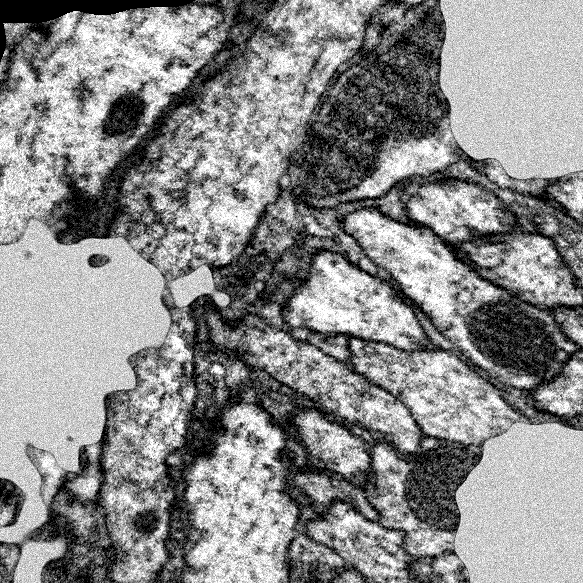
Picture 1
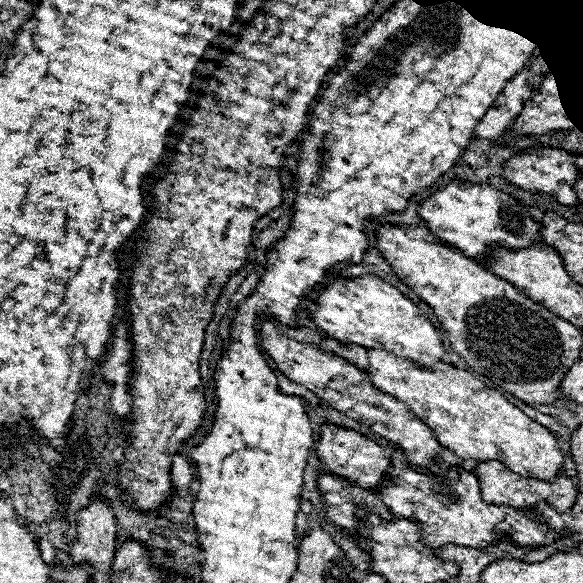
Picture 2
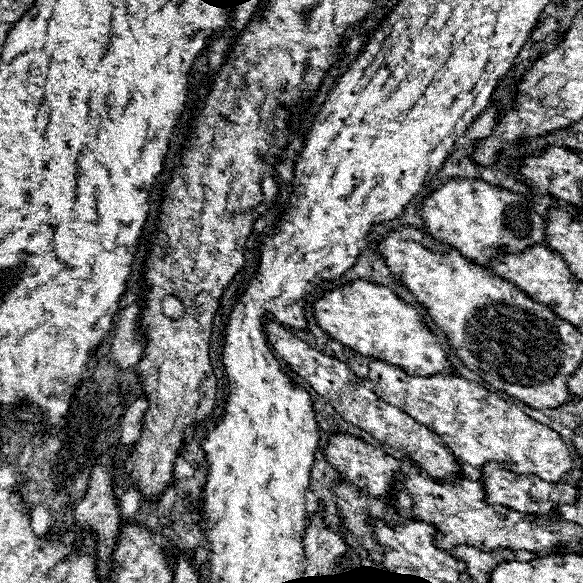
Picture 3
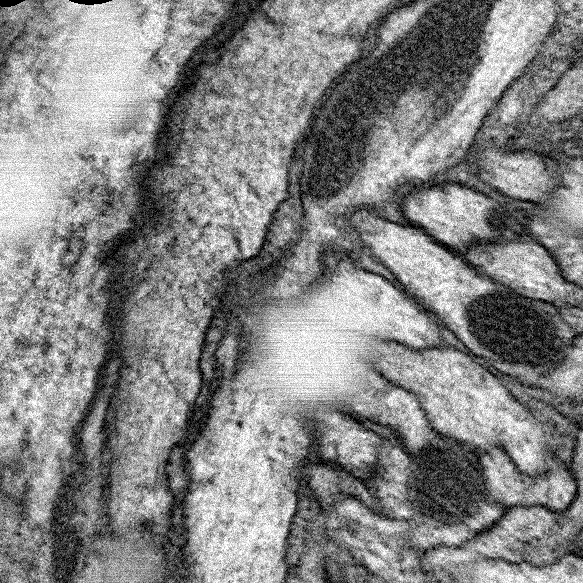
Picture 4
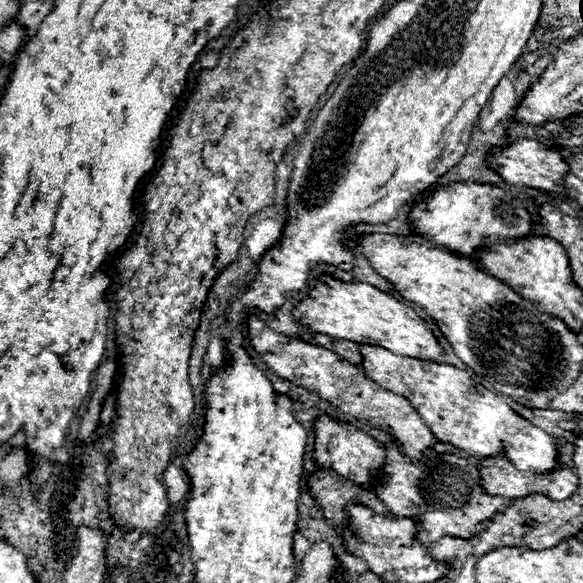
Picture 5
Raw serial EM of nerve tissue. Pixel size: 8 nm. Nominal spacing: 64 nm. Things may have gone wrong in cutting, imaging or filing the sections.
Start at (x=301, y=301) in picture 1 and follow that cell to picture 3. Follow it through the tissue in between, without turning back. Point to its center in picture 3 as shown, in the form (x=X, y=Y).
(x=367, y=317)

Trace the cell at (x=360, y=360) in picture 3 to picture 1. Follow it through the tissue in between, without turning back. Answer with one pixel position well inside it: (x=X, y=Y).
(x=337, y=346)

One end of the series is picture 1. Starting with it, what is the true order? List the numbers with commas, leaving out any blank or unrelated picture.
1, 4, 5, 2, 3

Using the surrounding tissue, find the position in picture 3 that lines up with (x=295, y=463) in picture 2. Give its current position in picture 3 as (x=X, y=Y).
(x=300, y=463)

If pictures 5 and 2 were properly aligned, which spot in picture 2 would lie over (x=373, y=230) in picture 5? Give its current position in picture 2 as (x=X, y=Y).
(x=379, y=216)

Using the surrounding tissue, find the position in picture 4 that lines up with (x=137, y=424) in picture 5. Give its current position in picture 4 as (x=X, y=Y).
(x=142, y=418)

